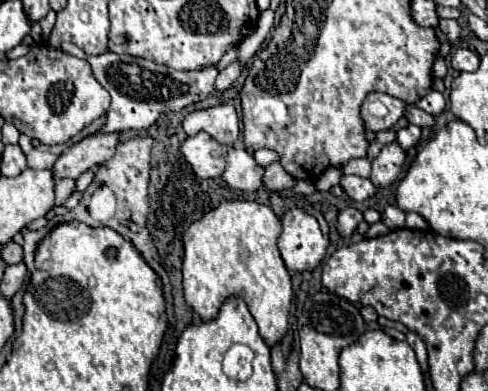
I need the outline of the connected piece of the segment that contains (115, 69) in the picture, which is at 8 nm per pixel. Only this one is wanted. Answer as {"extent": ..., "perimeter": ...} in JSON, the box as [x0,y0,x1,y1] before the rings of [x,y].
{"extent":[86,52,218,132],"perimeter":[[[106,52],[100,56],[86,58],[92,66],[96,80],[110,92],[112,104],[106,112],[108,122],[102,132],[120,132],[120,130],[142,130],[152,126],[160,114],[178,112],[190,104],[196,104],[214,92],[214,80],[218,76],[214,66],[208,66],[198,72],[178,72],[166,66],[160,66],[152,60]]]}

